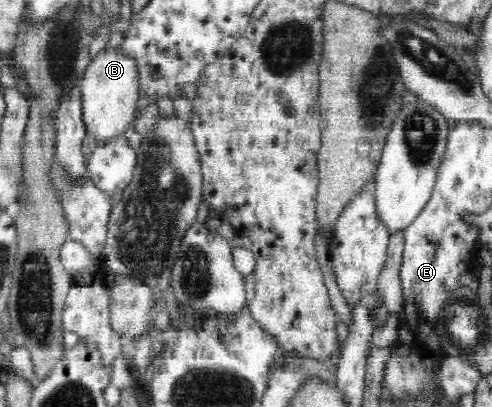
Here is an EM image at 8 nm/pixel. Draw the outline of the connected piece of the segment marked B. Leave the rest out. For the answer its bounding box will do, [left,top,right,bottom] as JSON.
[80,44,141,143]

